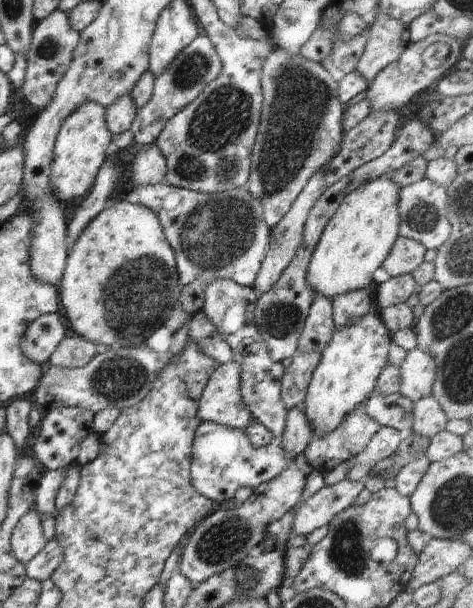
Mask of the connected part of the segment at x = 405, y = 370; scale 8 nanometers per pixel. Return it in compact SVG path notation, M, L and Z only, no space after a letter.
M417 347L409 351L399 370L400 394L412 403L430 397L436 379L436 363L427 353Z

